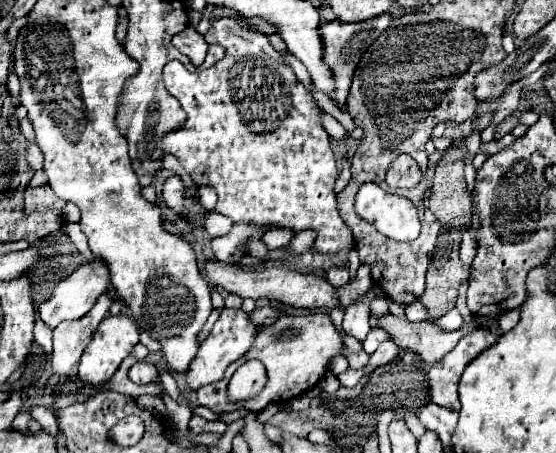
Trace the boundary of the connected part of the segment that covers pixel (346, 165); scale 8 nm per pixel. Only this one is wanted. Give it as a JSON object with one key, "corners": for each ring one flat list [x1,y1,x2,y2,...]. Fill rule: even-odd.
{"corners":[[342,159,342,166,343,166,342,170,335,183,334,191,336,194,338,194,340,191,342,191,342,189,344,189,344,187,348,184,348,181,350,180,350,177,351,177,350,161,346,159]]}

